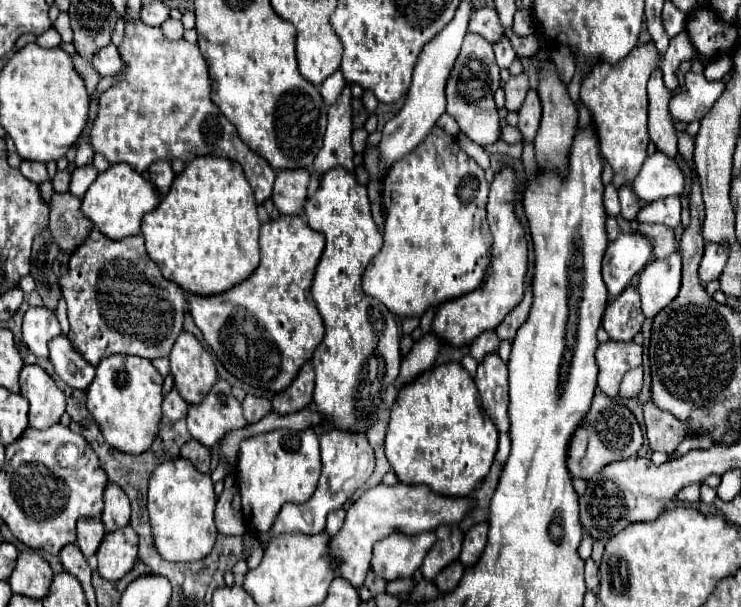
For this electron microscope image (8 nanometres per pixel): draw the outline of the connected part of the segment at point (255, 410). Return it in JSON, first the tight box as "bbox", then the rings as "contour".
{"bbox":[242,394,272,424],"contour":[[[248,394],[246,400],[242,402],[244,408],[244,416],[248,420],[248,424],[256,424],[260,418],[264,418],[270,410],[272,410],[272,402],[254,394]]]}

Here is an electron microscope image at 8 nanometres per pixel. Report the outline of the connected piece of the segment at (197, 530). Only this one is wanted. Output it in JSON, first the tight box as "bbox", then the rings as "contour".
{"bbox":[148,458,218,562],"contour":[[[184,458],[160,464],[150,476],[148,490],[148,514],[158,554],[172,562],[196,562],[206,558],[212,552],[218,534],[214,506],[214,482],[208,474],[198,472],[192,462]]]}

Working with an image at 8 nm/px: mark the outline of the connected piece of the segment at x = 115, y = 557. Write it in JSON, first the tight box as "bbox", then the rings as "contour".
{"bbox":[98,526,138,582],"contour":[[[126,526],[104,536],[98,552],[98,574],[104,580],[116,582],[126,576],[138,560],[138,534]]]}

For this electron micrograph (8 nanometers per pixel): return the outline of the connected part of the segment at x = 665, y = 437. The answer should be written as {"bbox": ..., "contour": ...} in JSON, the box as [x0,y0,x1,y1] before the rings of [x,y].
{"bbox":[644,402,688,450],"contour":[[[654,402],[644,406],[644,426],[652,450],[676,450],[688,434],[688,424],[660,410]]]}

